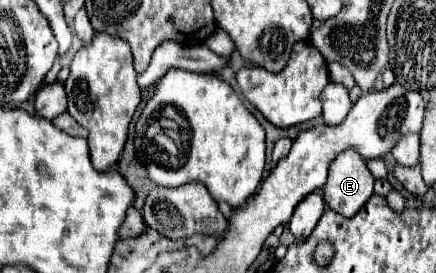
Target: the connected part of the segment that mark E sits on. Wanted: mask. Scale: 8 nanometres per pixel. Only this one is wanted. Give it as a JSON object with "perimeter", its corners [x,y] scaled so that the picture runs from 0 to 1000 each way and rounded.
{"perimeter":[[[796,546],[759,597],[755,656],[741,678],[741,722],[768,780],[805,795],[856,714],[856,678],[860,648],[842,619],[842,590],[814,546]]]}

